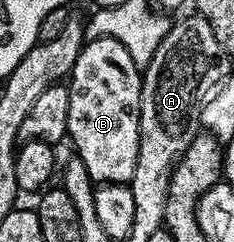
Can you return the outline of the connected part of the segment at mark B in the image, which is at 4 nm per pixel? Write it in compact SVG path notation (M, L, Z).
M111 36L87 39L76 58L76 66L72 66L70 71L68 87L68 140L74 143L73 151L99 185L129 185L138 157L138 111L142 97L142 72L136 62L132 62L132 54L128 54L128 50L124 50L124 46Z

